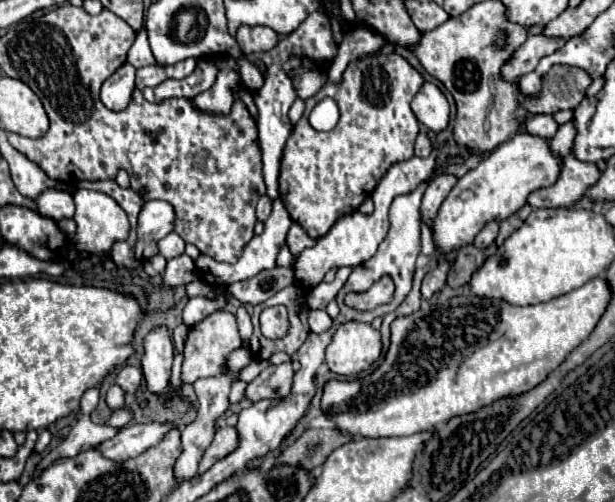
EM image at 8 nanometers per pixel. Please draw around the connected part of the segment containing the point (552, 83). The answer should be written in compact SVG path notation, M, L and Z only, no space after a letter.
M553 65L543 77L541 91L533 95L533 99L523 99L521 105L533 115L553 115L561 109L575 109L583 101L589 85L589 75L585 75L585 71L579 67Z

